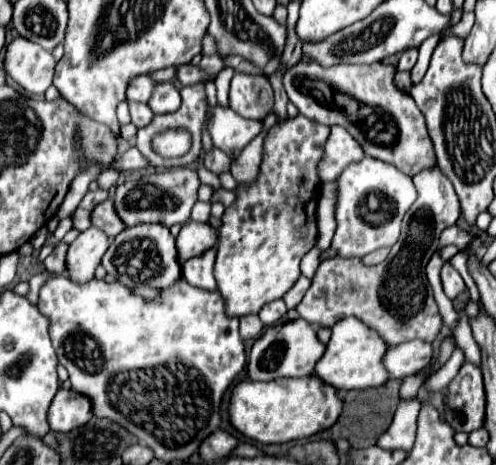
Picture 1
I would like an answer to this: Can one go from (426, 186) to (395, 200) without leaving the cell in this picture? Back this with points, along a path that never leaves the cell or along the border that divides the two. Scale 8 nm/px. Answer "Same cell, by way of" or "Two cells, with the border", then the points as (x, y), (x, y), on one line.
Two cells, with the border (391, 249), (399, 239), (405, 214), (411, 209), (411, 206), (413, 206), (417, 199), (417, 191), (412, 177)

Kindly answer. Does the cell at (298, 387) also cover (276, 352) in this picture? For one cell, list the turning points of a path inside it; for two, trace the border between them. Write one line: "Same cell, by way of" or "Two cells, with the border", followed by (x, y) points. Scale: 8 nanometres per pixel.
Two cells, with the border (248, 379), (251, 379), (252, 381), (268, 382), (271, 380), (276, 380), (278, 377), (307, 377), (314, 373)

